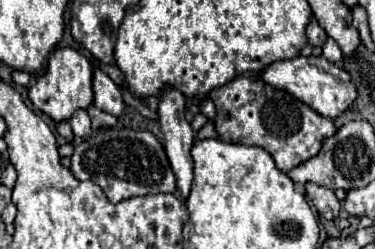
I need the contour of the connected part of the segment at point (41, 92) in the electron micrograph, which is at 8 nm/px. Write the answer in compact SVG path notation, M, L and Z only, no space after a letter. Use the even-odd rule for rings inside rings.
M59 47L51 55L45 73L39 75L35 79L35 83L29 87L29 99L39 111L47 113L57 123L67 121L77 107L85 109L93 103L91 79L93 79L93 67L91 67L89 59L73 47Z

